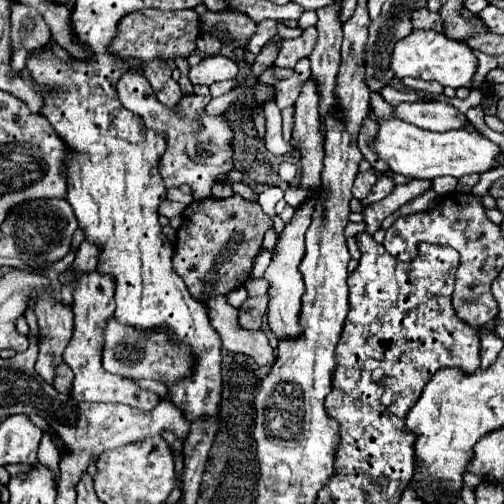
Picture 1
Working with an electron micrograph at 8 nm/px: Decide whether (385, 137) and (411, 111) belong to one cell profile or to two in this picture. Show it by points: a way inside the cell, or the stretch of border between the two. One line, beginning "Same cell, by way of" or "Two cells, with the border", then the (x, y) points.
Two cells, with the border (393, 117), (414, 124), (418, 128), (436, 132), (464, 129)

